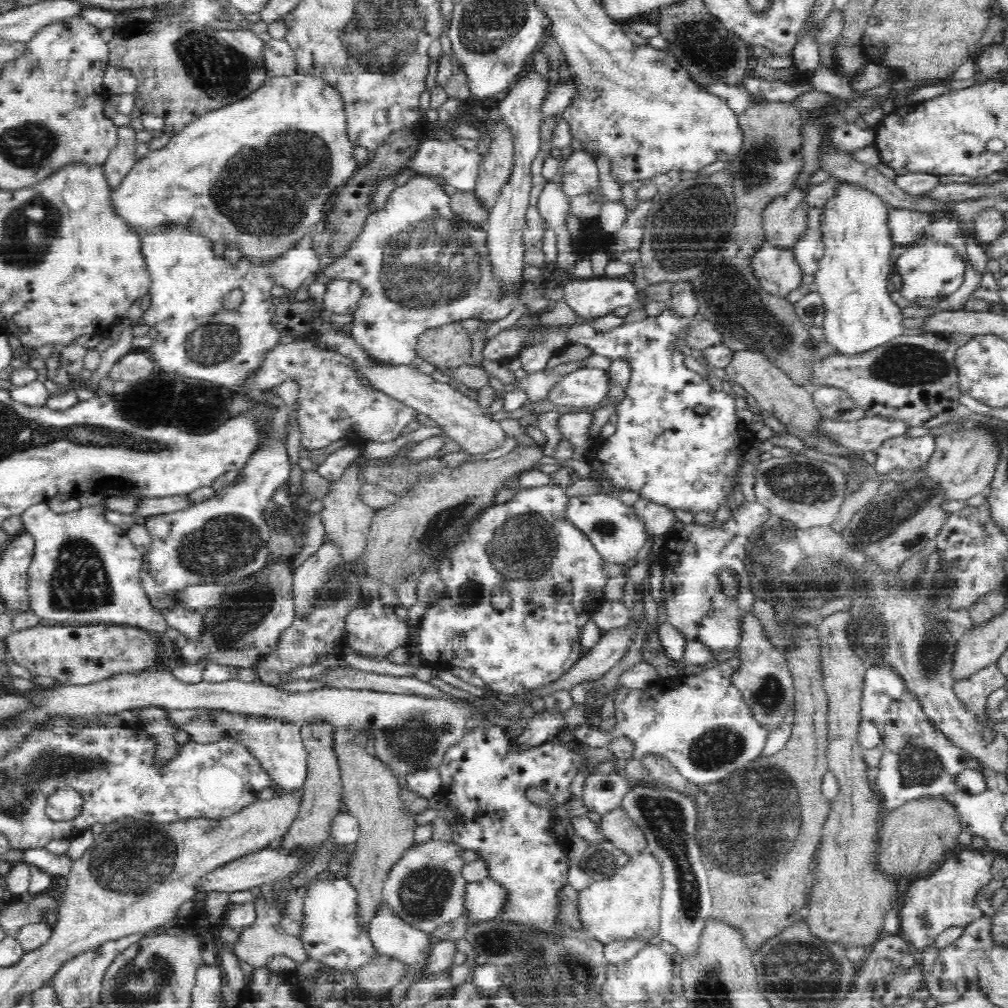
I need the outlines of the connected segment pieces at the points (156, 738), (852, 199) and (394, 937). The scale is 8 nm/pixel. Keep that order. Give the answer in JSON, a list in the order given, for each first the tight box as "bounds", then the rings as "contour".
[{"bounds":[144,719,182,770],"contour":[[[160,719],[150,722],[144,730],[153,738],[154,743],[151,766],[157,770],[169,768],[172,760],[176,760],[182,752],[182,746],[174,740],[177,728],[166,719]]]},{"bounds":[814,183,906,359],"contour":[[[847,183],[828,200],[827,216],[822,222],[826,252],[820,260],[818,272],[815,272],[814,290],[822,297],[824,314],[821,329],[823,339],[834,354],[846,359],[858,359],[869,355],[892,340],[906,336],[906,316],[902,308],[892,300],[888,286],[891,275],[890,254],[894,244],[890,240],[886,224],[890,207],[878,196]]]},{"bounds":[366,907,435,985],"contour":[[[381,907],[381,912],[374,918],[373,924],[370,926],[369,932],[366,935],[370,939],[372,949],[374,949],[376,955],[386,956],[388,959],[404,965],[404,969],[406,969],[405,976],[410,978],[412,985],[418,982],[424,982],[424,980],[429,980],[435,976],[429,972],[433,949],[428,933],[411,928],[408,924],[402,923],[398,918],[391,916],[386,909]]]}]

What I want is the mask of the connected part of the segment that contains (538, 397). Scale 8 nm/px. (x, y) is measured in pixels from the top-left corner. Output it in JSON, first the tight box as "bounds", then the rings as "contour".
{"bounds":[511,357,588,402],"contour":[[[588,357],[569,360],[552,368],[544,368],[532,373],[521,381],[515,381],[511,387],[522,387],[528,391],[529,401],[538,402],[546,400],[549,388],[558,382],[562,376],[566,376],[580,368],[584,368]]]}

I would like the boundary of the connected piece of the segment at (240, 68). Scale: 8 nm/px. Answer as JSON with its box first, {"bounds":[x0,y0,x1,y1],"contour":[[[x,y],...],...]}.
{"bounds":[108,15,268,137],"contour":[[[179,15],[151,22],[134,21],[108,42],[110,65],[127,69],[137,78],[135,109],[164,120],[163,132],[173,137],[200,115],[246,98],[268,79],[262,59],[263,41],[248,28],[212,29],[186,22]]]}

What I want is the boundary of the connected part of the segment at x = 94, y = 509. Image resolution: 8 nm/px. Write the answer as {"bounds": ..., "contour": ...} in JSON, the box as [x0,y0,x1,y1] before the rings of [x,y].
{"bounds":[21,493,168,636],"contour":[[[127,493],[121,496],[104,496],[104,499],[101,500],[101,503],[93,505],[84,505],[81,506],[78,510],[58,514],[48,507],[47,503],[36,504],[36,506],[28,508],[26,512],[21,514],[23,522],[23,532],[28,532],[36,540],[36,555],[34,560],[32,560],[28,572],[27,572],[27,600],[25,608],[31,610],[32,612],[44,617],[45,620],[58,623],[66,623],[69,625],[84,625],[89,623],[110,623],[117,625],[126,625],[127,627],[134,627],[149,631],[154,636],[164,632],[168,628],[168,623],[166,622],[166,617],[161,613],[159,608],[156,608],[150,601],[148,593],[142,584],[141,579],[141,570],[142,565],[145,564],[142,557],[138,555],[136,549],[132,545],[131,540],[127,537],[127,531],[124,529],[110,524],[105,518],[104,514],[106,512],[120,512],[120,514],[126,514],[126,516],[134,516],[140,512],[140,506],[148,500],[148,497],[138,496],[136,494]]]}

